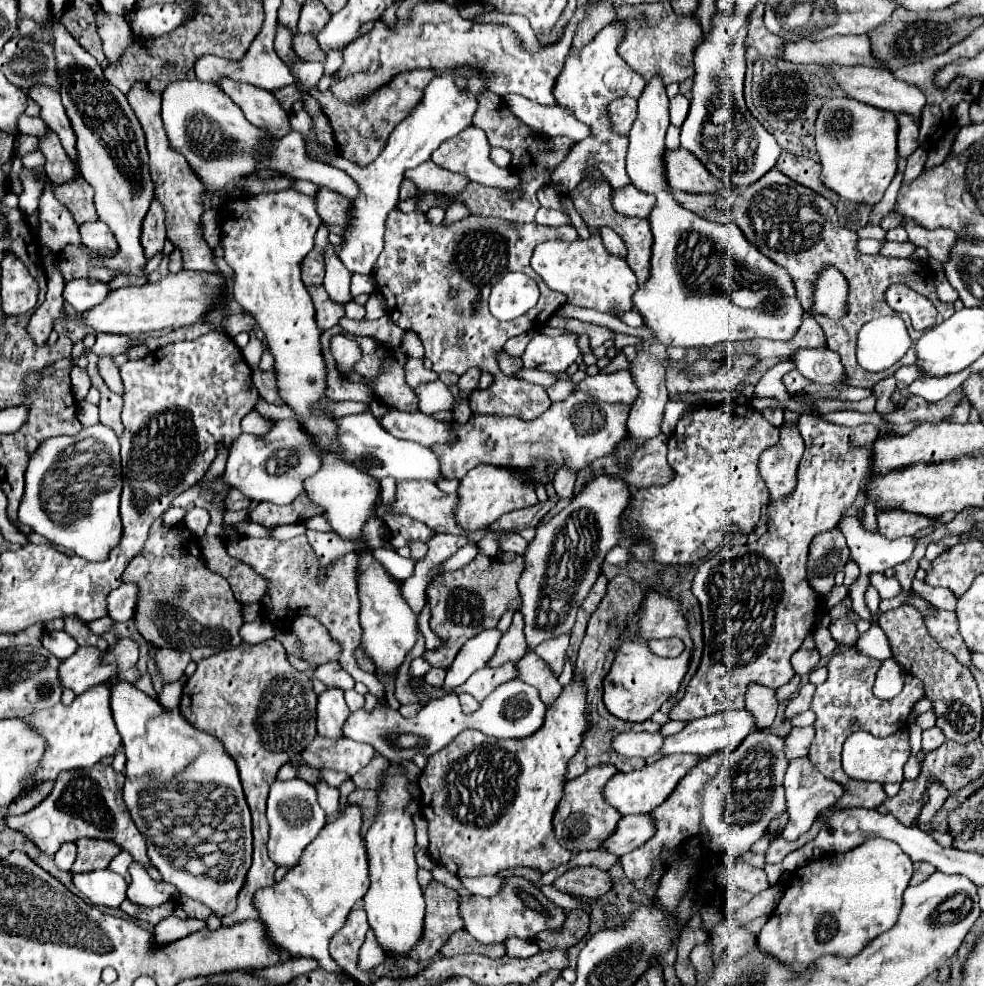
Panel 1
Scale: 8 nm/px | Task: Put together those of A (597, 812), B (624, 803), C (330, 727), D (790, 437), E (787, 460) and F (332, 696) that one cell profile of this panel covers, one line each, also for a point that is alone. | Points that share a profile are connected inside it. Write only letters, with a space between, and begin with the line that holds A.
A
B
C F
D E

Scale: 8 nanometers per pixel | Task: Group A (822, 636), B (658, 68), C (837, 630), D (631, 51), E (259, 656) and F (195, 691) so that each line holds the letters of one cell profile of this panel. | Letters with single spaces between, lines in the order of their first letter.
A
B D
C
E F

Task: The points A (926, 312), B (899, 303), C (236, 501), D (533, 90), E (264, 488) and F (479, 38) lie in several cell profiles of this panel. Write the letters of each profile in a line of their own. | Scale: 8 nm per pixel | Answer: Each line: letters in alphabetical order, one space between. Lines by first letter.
A B
C
D F
E

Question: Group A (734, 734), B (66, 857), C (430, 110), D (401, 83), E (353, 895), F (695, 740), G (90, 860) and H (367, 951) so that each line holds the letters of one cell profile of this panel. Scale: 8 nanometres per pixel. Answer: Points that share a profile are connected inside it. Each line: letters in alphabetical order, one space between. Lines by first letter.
A F
B
C
D
E
G
H

